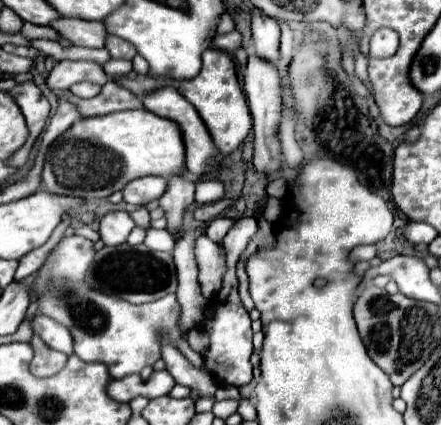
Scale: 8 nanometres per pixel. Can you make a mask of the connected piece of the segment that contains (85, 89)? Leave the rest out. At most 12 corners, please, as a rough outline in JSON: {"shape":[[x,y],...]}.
{"shape":[[87,81],[71,85],[71,93],[83,99],[95,97],[99,85],[93,87]]}

